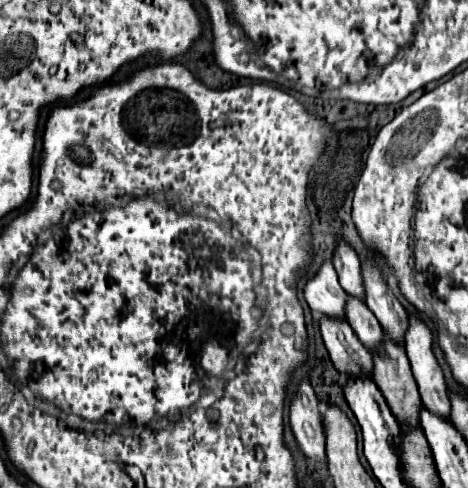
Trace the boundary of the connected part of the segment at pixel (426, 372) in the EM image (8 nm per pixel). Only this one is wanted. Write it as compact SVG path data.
M410 318L406 332L406 354L424 408L444 420L450 420L448 388L444 384L444 374L432 354L432 332L418 318Z

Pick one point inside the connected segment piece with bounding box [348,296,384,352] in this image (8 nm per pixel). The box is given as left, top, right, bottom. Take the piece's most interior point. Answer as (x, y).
(366, 327)

